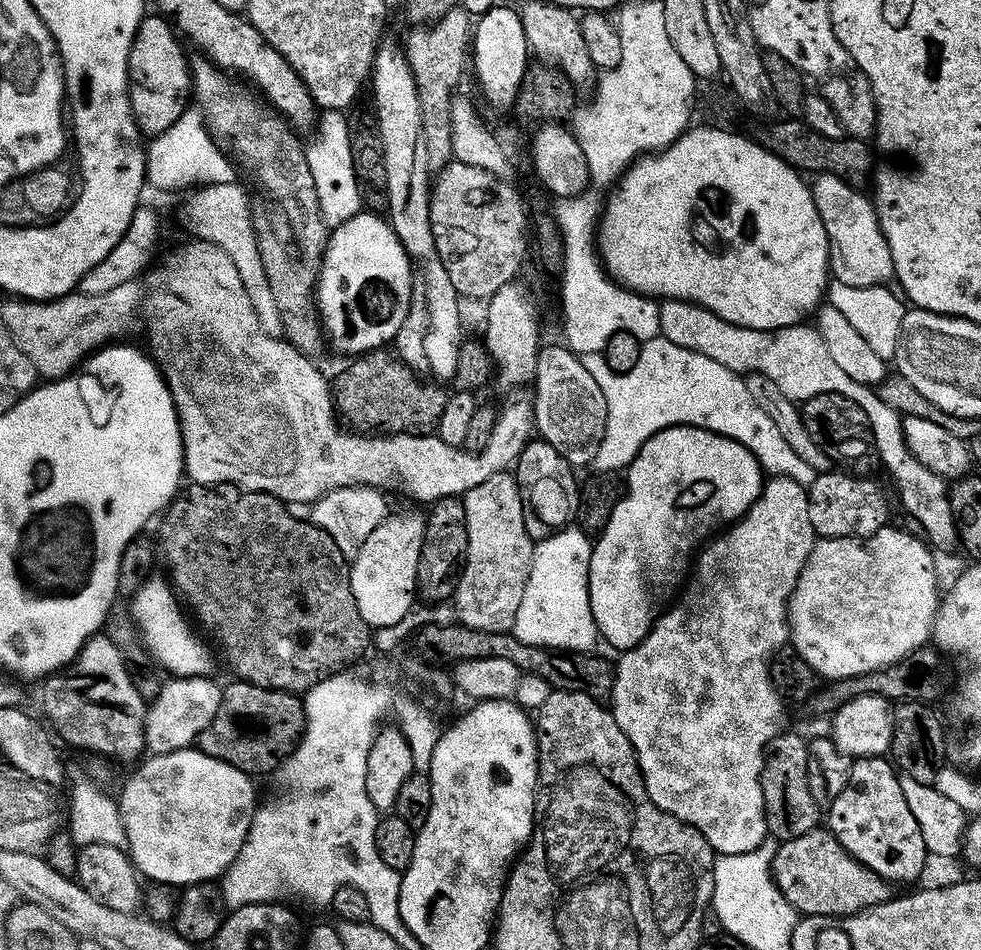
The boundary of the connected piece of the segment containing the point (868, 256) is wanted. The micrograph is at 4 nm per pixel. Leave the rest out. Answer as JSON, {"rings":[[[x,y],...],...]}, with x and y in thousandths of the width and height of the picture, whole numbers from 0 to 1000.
{"rings":[[[836,183],[829,189],[832,191],[826,194],[828,207],[844,247],[847,294],[854,299],[880,303],[904,300],[912,292],[913,284],[907,259],[897,241],[897,232],[893,228],[892,214],[886,207],[884,211],[878,199],[867,198],[853,185]]]}

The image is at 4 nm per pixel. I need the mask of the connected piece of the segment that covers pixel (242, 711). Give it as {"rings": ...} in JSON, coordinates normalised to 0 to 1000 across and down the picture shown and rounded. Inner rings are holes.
{"rings":[[[244,714],[238,720],[227,721],[228,734],[222,743],[218,756],[214,756],[214,764],[202,773],[198,786],[214,798],[222,798],[243,811],[252,813],[258,819],[264,819],[268,813],[280,814],[282,806],[292,799],[310,774],[310,739],[303,729],[288,728],[278,724],[268,724],[255,720]]]}

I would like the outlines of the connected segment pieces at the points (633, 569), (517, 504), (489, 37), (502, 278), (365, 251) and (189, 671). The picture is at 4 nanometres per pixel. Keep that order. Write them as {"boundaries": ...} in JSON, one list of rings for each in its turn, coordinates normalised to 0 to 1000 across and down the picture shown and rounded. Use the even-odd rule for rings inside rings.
{"boundaries":[[[[702,446],[683,448],[664,459],[640,489],[638,500],[640,515],[635,515],[618,554],[607,565],[599,601],[601,642],[611,673],[627,684],[645,682],[659,672],[670,648],[678,643],[687,624],[698,614],[715,574],[731,558],[749,552],[760,542],[781,508],[779,494],[760,469]]],[[[518,497],[495,503],[491,512],[473,519],[477,578],[469,612],[465,614],[464,652],[483,663],[516,665],[521,662],[536,621],[536,608],[542,599],[544,569],[532,545],[532,524],[525,500]]],[[[505,6],[488,17],[479,39],[479,63],[485,66],[485,84],[495,104],[512,114],[525,111],[534,75],[540,66],[536,32],[532,32],[532,19],[525,7]]],[[[464,166],[448,178],[439,191],[438,238],[442,242],[444,265],[449,268],[451,280],[455,280],[455,288],[459,288],[459,297],[463,297],[463,305],[469,312],[498,315],[510,301],[516,301],[530,291],[530,280],[538,265],[538,251],[540,255],[540,229],[538,234],[538,219],[529,200],[518,192],[503,181]]],[[[368,221],[361,229],[337,241],[320,304],[320,323],[333,361],[335,358],[345,369],[352,371],[355,377],[362,377],[380,367],[390,367],[397,360],[403,359],[406,343],[410,343],[420,317],[420,285],[422,279],[416,272],[416,264],[410,255],[406,255],[400,237],[390,226],[379,221]]],[[[159,609],[150,611],[133,632],[135,648],[139,652],[140,659],[143,660],[143,669],[147,673],[152,688],[176,713],[212,712],[215,708],[217,691],[213,679],[201,668],[197,658],[190,652],[178,622],[168,612],[167,616],[165,612]],[[195,660],[198,666],[196,666]],[[211,681],[214,687],[212,687]]]]}

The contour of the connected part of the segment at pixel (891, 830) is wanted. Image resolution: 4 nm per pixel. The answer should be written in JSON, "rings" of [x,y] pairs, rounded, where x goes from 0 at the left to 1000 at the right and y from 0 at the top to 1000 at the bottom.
{"rings":[[[878,796],[870,799],[864,826],[858,832],[858,836],[854,836],[854,840],[850,840],[848,846],[843,847],[842,872],[875,908],[881,909],[910,932],[926,931],[929,926],[936,925],[946,905],[948,906],[940,874],[936,874],[936,865],[932,865],[932,857],[928,857],[928,848],[924,848],[914,809],[908,799],[901,796]]]}

